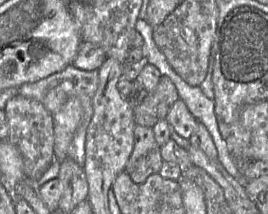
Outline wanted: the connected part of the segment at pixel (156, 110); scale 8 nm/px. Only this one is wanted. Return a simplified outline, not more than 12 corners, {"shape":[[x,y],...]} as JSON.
{"shape":[[167,76],[133,107],[136,125],[153,127],[179,99]]}

